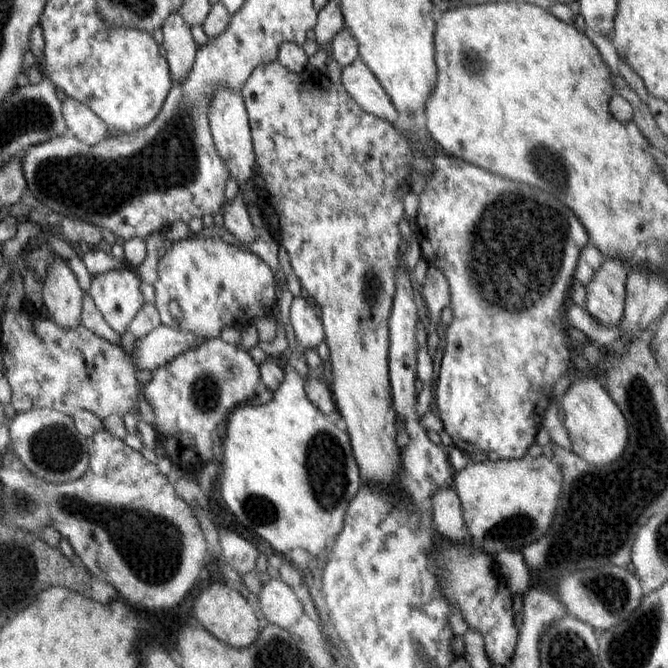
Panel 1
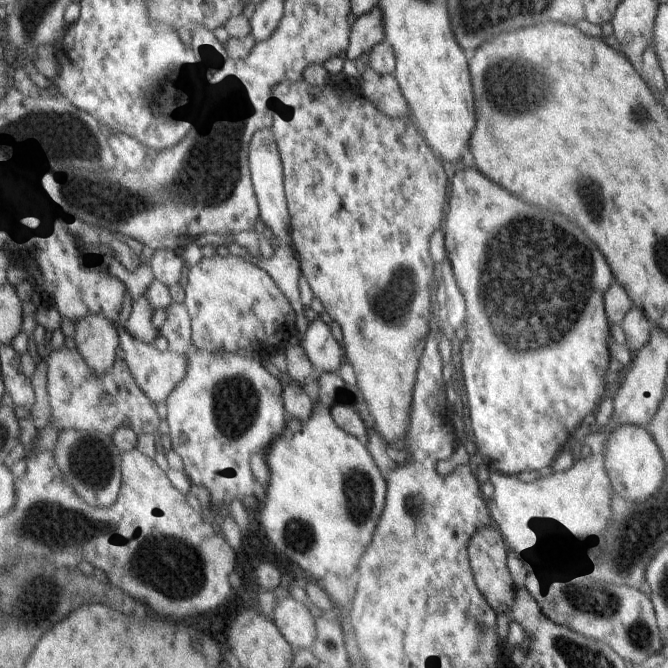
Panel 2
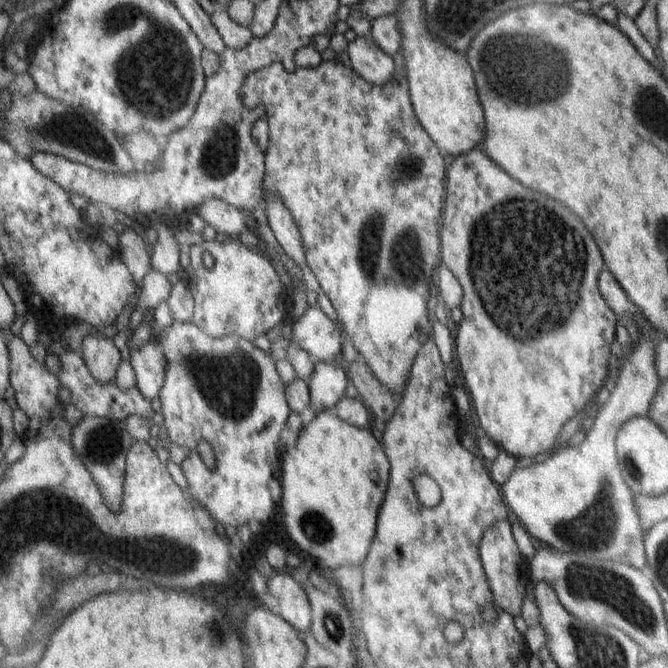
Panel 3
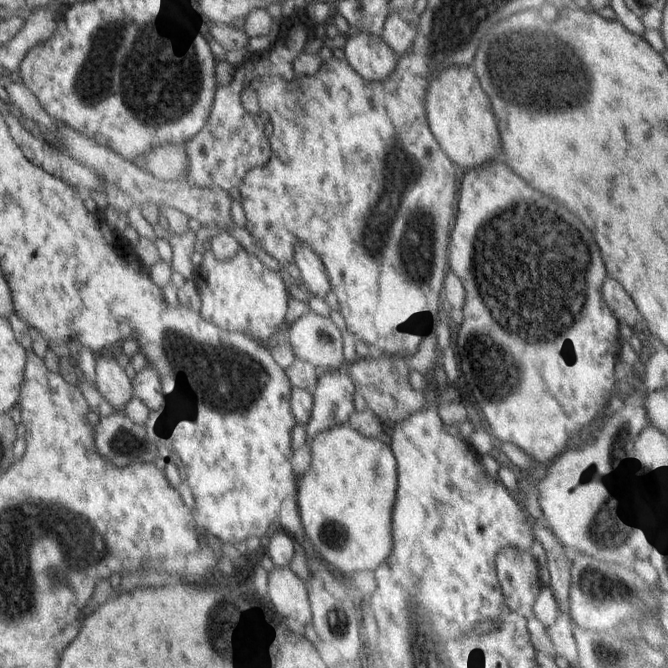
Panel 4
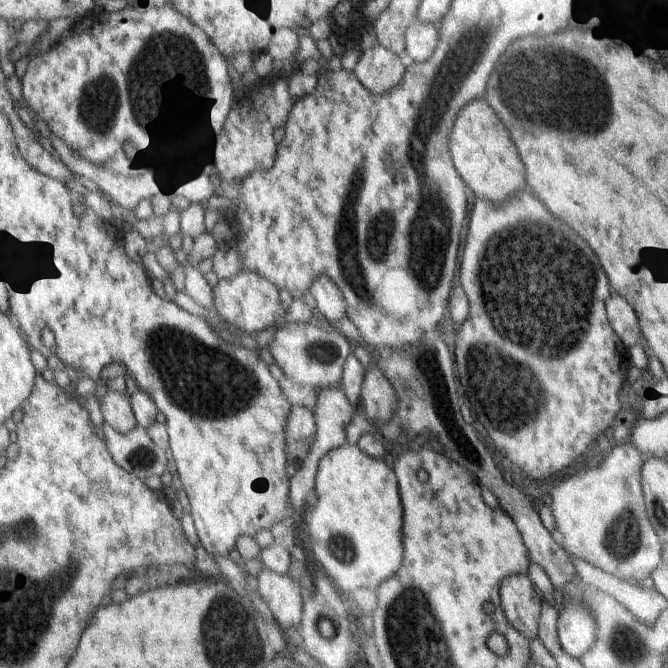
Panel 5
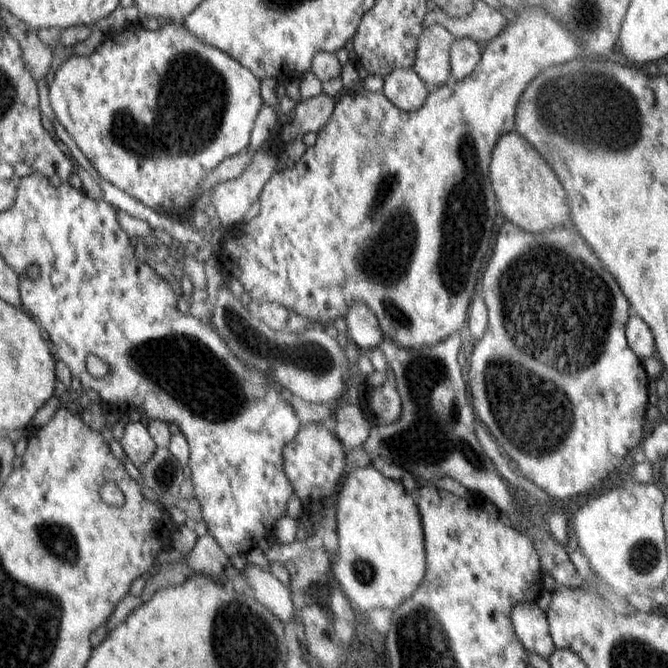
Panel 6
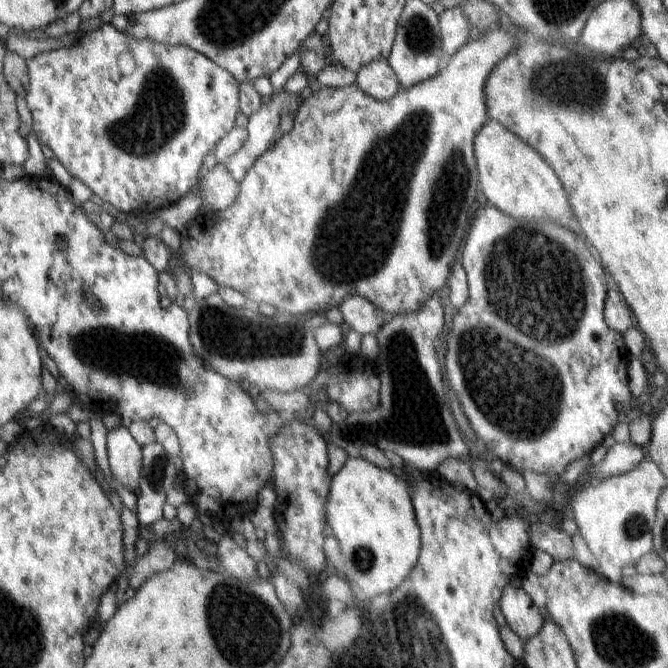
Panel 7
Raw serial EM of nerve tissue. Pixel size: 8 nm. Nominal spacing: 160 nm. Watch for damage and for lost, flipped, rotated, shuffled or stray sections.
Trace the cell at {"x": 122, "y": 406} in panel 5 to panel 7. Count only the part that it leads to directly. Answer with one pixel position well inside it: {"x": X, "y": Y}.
{"x": 125, "y": 456}

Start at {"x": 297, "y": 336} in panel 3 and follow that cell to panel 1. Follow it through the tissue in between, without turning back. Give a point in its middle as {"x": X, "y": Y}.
{"x": 306, "y": 325}

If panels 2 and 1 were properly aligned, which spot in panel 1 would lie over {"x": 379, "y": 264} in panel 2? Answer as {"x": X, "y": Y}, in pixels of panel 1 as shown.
{"x": 351, "y": 243}

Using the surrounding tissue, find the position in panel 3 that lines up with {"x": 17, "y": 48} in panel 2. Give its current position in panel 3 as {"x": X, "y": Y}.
{"x": 11, "y": 36}

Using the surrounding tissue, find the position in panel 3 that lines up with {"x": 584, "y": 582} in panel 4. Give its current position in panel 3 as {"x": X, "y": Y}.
{"x": 580, "y": 581}

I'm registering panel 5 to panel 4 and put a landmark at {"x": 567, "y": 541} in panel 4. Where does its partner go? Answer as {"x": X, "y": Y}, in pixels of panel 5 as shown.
{"x": 563, "y": 559}

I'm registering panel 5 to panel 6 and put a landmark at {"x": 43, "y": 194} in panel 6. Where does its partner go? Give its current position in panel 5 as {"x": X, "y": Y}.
{"x": 21, "y": 188}

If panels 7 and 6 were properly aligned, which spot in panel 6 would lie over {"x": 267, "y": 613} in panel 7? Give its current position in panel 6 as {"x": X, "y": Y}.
{"x": 277, "y": 627}

